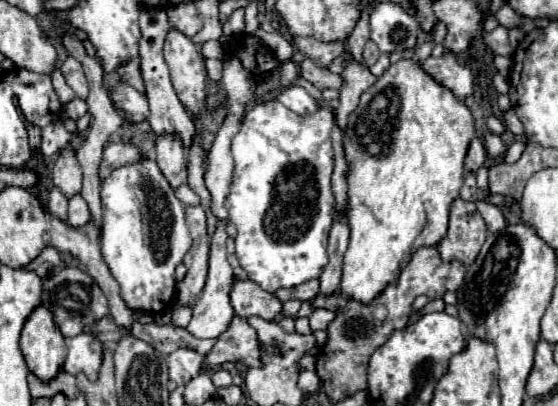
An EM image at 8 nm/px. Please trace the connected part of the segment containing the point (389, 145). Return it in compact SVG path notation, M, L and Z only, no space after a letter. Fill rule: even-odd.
M401 60L397 64L391 64L391 68L369 88L363 92L359 106L353 110L353 114L347 120L347 128L343 132L343 150L345 150L345 162L347 162L347 220L349 220L349 228L351 228L351 238L349 238L349 246L345 252L345 262L343 262L343 278L341 278L341 286L339 286L339 294L345 300L357 300L361 304L371 304L373 298L377 298L389 284L393 284L401 270L409 264L411 256L417 252L419 246L437 246L445 234L447 234L447 216L449 216L449 208L451 202L459 198L459 190L463 186L463 162L469 150L469 144L475 136L475 124L473 124L473 116L469 112L469 108L455 98L455 94L451 90L445 90L445 86L441 86L437 80L433 80L429 74L425 74L425 70L421 70L419 62L413 60Z

